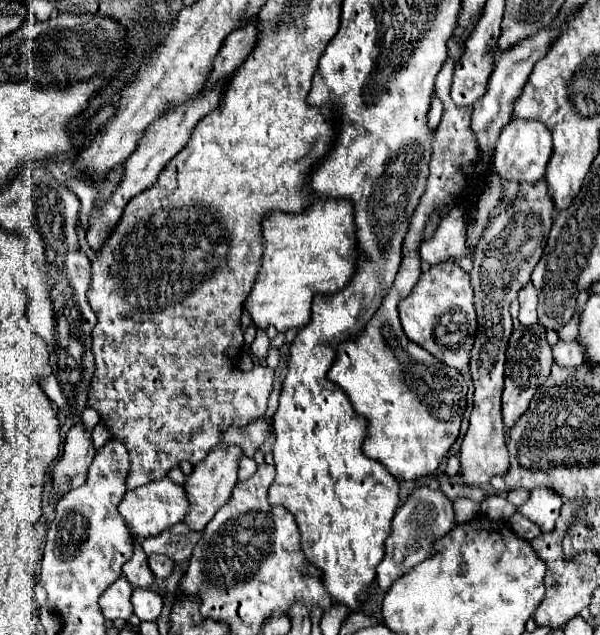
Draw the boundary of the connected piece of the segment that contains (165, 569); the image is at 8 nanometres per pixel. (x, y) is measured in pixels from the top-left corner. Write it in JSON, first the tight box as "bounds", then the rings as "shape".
{"bounds":[149,555,173,579],"shape":[[[149,555],[149,569],[157,579],[165,579],[173,571],[173,561],[167,555]]]}

